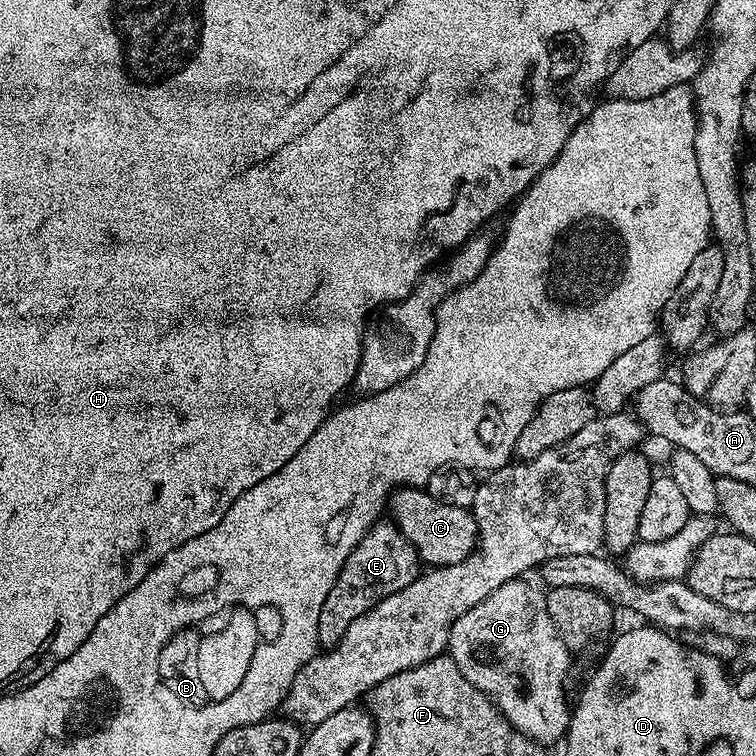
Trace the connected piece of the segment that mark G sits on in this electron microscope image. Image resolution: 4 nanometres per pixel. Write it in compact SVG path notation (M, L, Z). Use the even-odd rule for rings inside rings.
M524 578L507 580L494 590L494 594L490 594L490 598L478 602L474 610L466 610L450 630L446 652L458 670L466 674L466 682L485 692L517 730L537 744L549 746L555 740L563 741L567 737L568 723L574 715L570 704L568 708L568 696L564 693L564 679L568 676L573 653L554 626L554 618L550 618L547 595L526 581Z

